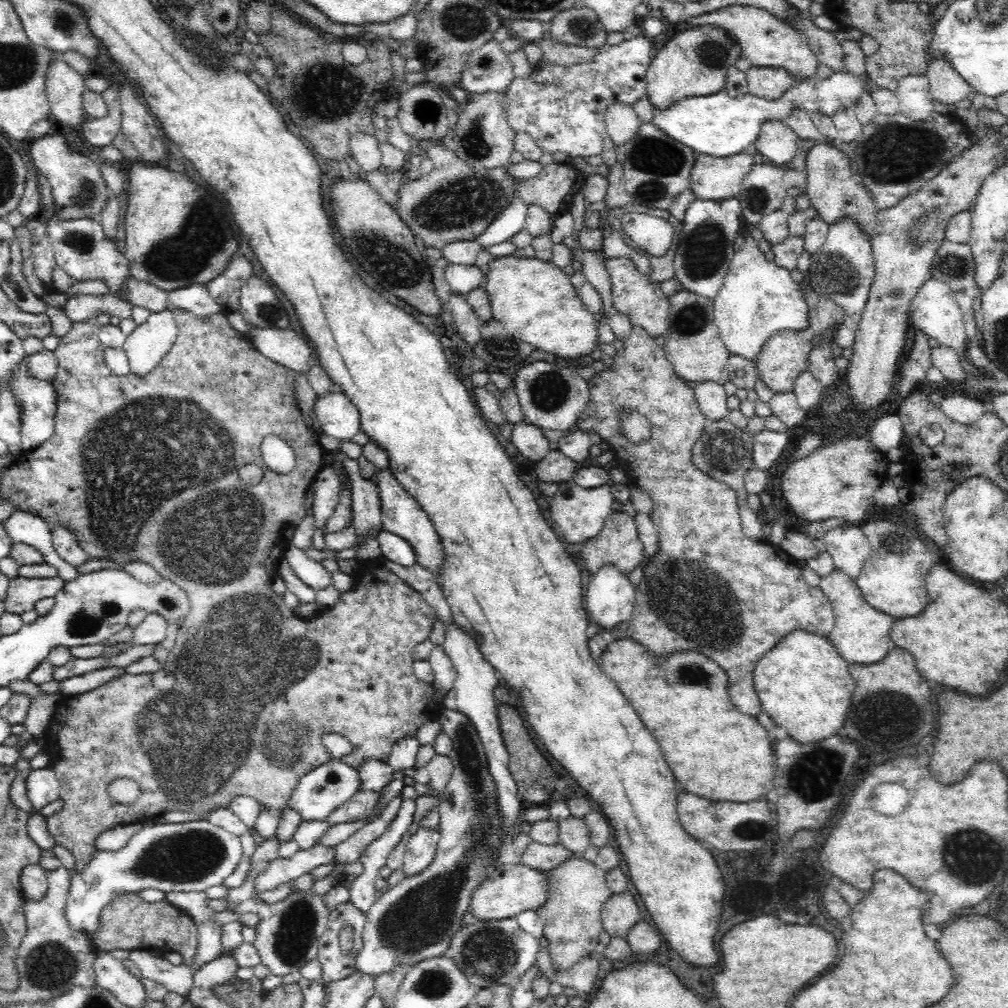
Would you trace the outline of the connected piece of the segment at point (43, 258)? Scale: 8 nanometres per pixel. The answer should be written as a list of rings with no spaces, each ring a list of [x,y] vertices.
[[[32,217],[25,223],[26,228],[31,231],[31,255],[33,258],[34,272],[38,279],[44,283],[47,293],[58,293],[51,288],[53,283],[51,272],[57,265],[53,255],[52,243],[48,240],[46,234],[46,223]]]

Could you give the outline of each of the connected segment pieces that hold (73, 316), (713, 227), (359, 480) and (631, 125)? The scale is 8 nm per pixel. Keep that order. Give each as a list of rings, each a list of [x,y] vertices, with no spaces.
[[[110,293],[98,296],[83,294],[68,297],[62,310],[72,323],[80,323],[90,318],[96,319],[101,314],[110,314],[110,317],[116,316],[120,320],[133,318],[132,307],[130,302]]]
[[[737,196],[720,202],[696,199],[688,204],[680,240],[675,243],[676,250],[673,256],[675,278],[682,285],[681,290],[695,292],[704,299],[714,300],[735,255],[741,212],[741,204]]]
[[[337,453],[330,454],[335,460],[343,462],[347,478],[351,484],[351,514],[354,533],[356,533],[356,542],[350,548],[334,552],[335,558],[350,560],[355,558],[357,546],[370,535],[378,536],[382,531],[381,524],[381,504],[375,481],[370,482],[367,478],[362,478],[358,464],[354,459]]]
[[[610,104],[605,115],[606,133],[618,147],[632,138],[641,122],[630,104]]]

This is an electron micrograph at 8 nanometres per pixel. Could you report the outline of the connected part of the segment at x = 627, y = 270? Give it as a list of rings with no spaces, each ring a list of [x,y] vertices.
[[[606,257],[604,268],[608,271],[613,298],[613,311],[625,315],[633,327],[641,327],[650,337],[664,336],[667,332],[668,298],[658,284],[650,282],[648,275],[644,275],[634,262],[625,257]]]

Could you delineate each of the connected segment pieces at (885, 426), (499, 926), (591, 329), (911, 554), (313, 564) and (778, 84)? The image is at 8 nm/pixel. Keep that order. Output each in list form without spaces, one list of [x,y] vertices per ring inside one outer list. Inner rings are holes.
[[[892,412],[883,415],[880,420],[876,420],[876,424],[872,424],[872,428],[868,430],[868,439],[879,452],[886,455],[890,448],[896,448],[900,444],[902,434],[904,427],[900,416]]]
[[[516,917],[502,920],[479,920],[462,927],[452,938],[450,951],[451,959],[458,965],[467,980],[480,989],[494,987],[496,985],[510,985],[518,980],[532,966],[537,964],[537,956],[540,948],[540,940],[528,934],[517,923]]]
[[[505,257],[486,259],[488,266],[485,274],[484,289],[488,295],[493,318],[506,330],[520,340],[534,346],[536,349],[555,355],[556,358],[574,359],[590,355],[598,344],[598,322],[593,314],[584,306],[574,285],[562,269],[552,261],[543,261],[538,257]]]
[[[871,520],[861,526],[870,543],[870,556],[865,560],[855,583],[868,605],[893,616],[895,620],[919,615],[928,604],[924,578],[934,566],[934,552],[922,544],[912,530],[894,526],[886,520]]]
[[[288,543],[283,554],[283,562],[289,565],[291,571],[304,584],[307,584],[315,591],[322,590],[333,584],[330,572],[322,566],[322,563],[308,558],[308,555],[302,549],[295,547],[293,544]]]
[[[750,67],[745,75],[750,93],[772,100],[777,99],[792,84],[800,81],[783,68]]]

